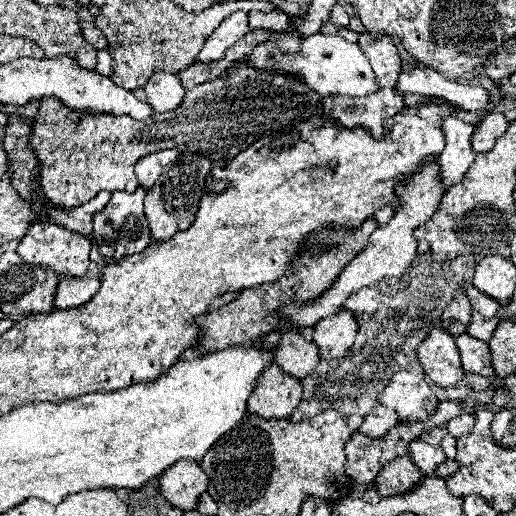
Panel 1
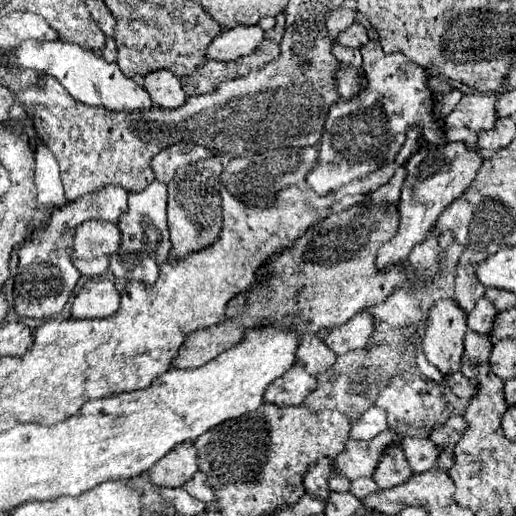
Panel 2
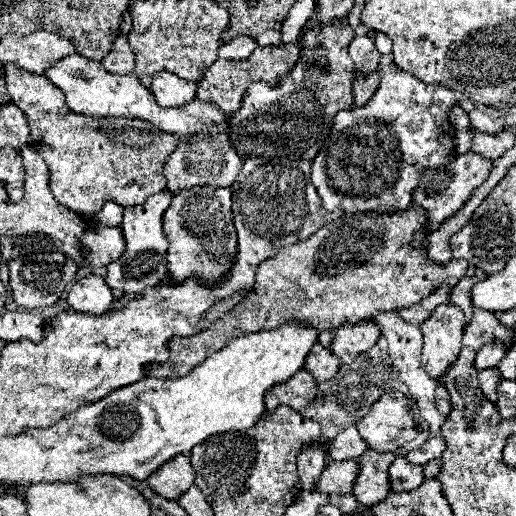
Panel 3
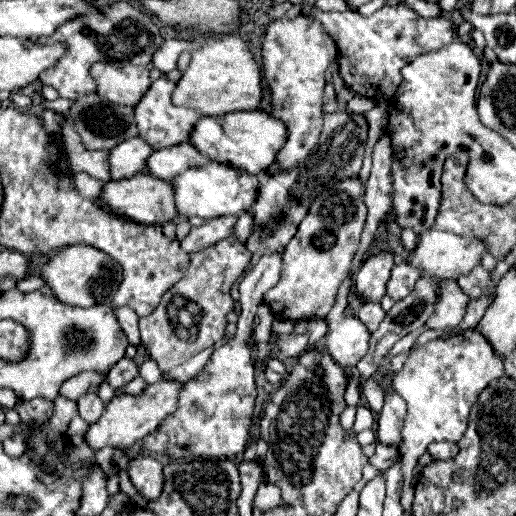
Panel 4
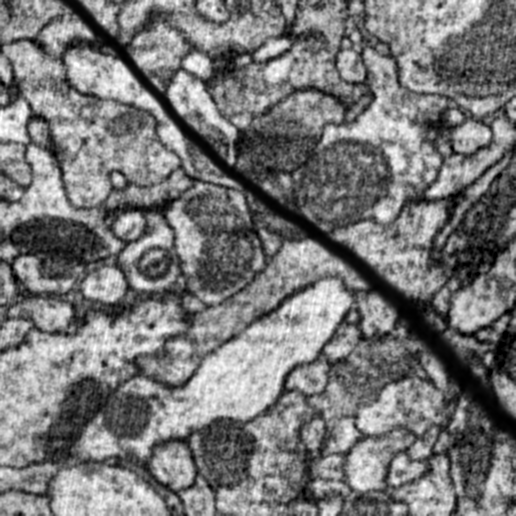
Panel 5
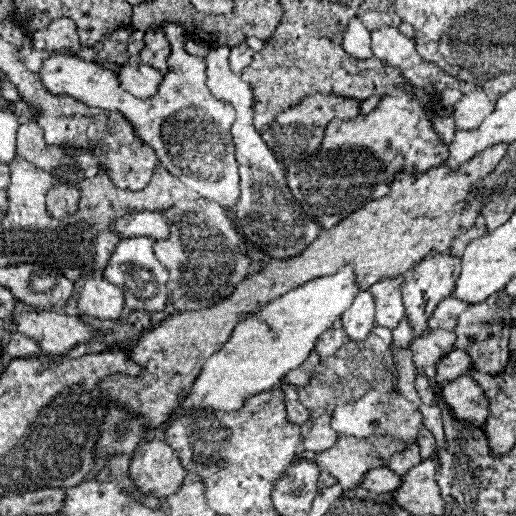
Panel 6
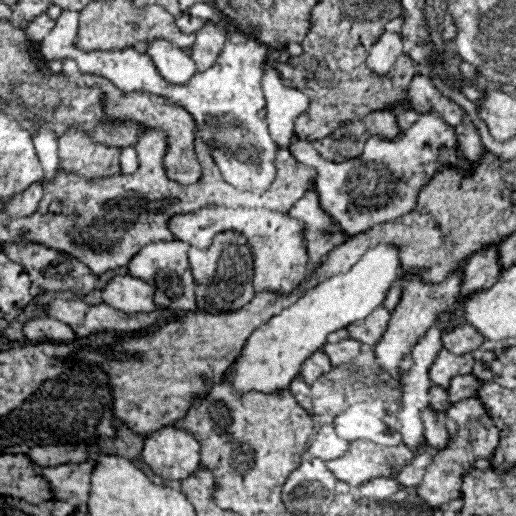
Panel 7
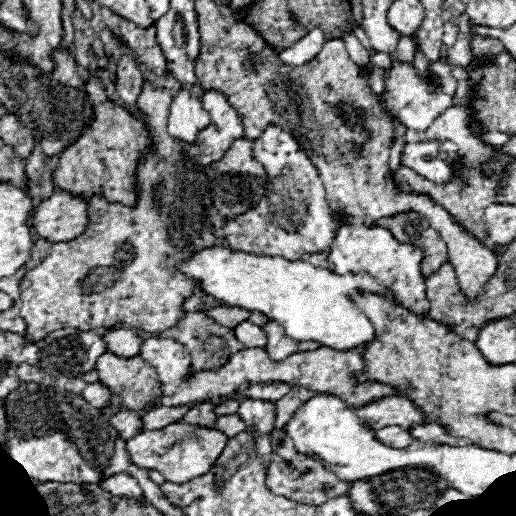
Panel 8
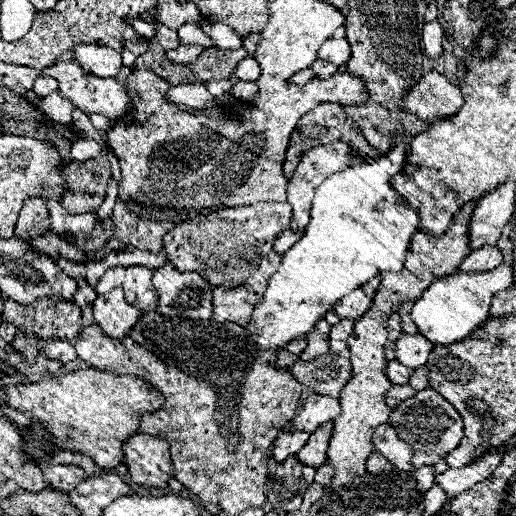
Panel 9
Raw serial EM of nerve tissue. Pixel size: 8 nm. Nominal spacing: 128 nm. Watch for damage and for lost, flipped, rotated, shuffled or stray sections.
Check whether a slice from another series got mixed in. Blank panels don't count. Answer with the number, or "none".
4

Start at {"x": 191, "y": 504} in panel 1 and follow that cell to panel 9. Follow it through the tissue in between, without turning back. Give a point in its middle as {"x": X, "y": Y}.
{"x": 149, "y": 459}

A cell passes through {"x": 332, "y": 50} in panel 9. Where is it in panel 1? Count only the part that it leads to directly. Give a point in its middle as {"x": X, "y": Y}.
{"x": 339, "y": 16}

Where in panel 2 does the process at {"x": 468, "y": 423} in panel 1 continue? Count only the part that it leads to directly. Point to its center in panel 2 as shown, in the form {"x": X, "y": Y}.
{"x": 449, "y": 435}

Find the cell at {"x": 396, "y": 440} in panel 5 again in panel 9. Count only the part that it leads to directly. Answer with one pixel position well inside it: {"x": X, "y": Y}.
{"x": 315, "y": 452}

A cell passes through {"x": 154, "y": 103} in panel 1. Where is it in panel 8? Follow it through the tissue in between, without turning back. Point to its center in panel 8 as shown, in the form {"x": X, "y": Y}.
{"x": 405, "y": 15}

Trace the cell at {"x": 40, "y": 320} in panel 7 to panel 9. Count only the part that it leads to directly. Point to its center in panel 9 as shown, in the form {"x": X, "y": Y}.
{"x": 63, "y": 351}

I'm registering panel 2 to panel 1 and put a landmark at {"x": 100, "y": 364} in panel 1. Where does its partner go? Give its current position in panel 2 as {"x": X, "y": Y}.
{"x": 110, "y": 373}

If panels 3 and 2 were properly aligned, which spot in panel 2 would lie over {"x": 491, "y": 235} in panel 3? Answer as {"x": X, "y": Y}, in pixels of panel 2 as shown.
{"x": 490, "y": 207}

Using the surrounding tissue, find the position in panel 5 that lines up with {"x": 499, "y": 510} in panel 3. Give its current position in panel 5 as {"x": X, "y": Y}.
{"x": 515, "y": 494}

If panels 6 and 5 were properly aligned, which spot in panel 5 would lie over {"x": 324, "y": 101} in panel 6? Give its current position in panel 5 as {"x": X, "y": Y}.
{"x": 315, "y": 115}

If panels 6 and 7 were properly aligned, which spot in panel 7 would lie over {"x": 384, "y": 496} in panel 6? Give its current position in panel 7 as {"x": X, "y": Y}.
{"x": 398, "y": 501}

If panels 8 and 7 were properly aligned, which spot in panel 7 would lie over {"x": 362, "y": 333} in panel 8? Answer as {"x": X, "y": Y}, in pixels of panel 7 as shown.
{"x": 413, "y": 239}

